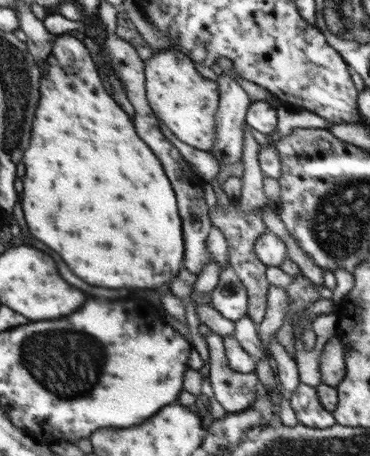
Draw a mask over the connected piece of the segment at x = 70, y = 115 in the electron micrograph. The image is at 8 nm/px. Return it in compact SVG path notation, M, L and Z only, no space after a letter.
M63 34L56 36L51 53L45 61L46 65L40 79L40 98L35 121L33 121L33 133L29 149L23 153L25 159L25 177L23 177L23 195L21 205L25 211L25 221L29 225L29 231L35 239L43 241L47 247L57 251L61 259L89 285L107 287L107 289L121 289L121 287L137 287L137 289L151 289L163 283L171 283L179 271L184 267L184 240L181 233L181 217L177 213L177 201L175 193L171 189L169 179L165 177L165 171L159 163L159 159L153 155L153 151L139 139L135 133L131 117L117 105L113 96L106 90L102 77L90 56L88 47L75 36Z

